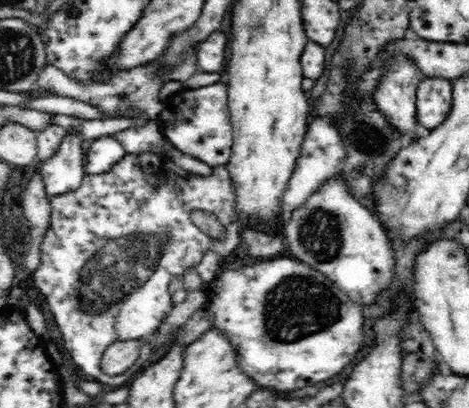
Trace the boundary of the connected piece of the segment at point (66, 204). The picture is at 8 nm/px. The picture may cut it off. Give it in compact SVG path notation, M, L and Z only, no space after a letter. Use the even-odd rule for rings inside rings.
M141 152L140 154L126 154L121 161L113 165L113 168L111 168L109 172L103 172L103 174L86 174L83 177L81 186L79 186L77 190L59 194L57 197L50 197L50 203L52 206L50 225L40 244L39 266L33 270L32 274L33 288L37 288L37 291L45 297L45 302L49 304L49 310L51 310L51 314L53 314L55 324L57 324L57 328L59 328L62 334L64 346L71 355L73 362L75 362L85 374L92 376L93 380L97 381L107 390L127 386L131 380L133 380L134 374L137 374L138 370L141 370L141 366L147 362L147 358L149 358L149 354L151 354L153 350L151 350L151 348L141 348L135 364L133 364L127 372L119 374L119 376L109 376L102 371L102 356L105 350L107 350L108 346L111 346L111 344L117 341L141 340L141 338L148 338L151 337L151 334L155 334L155 330L158 330L159 326L162 326L163 318L167 317L167 314L170 314L170 310L173 308L170 296L170 282L172 278L183 275L187 270L195 269L206 252L213 251L224 259L228 254L232 253L230 250L234 249L234 246L237 245L241 229L240 222L238 218L235 217L234 183L230 182L230 174L227 173L227 169L224 165L216 167L213 172L207 174L207 176L199 176L198 174L193 174L177 166L177 164L164 154ZM193 210L204 210L205 212L215 214L227 230L227 240L221 242L207 237L207 235L191 221L189 215Z

